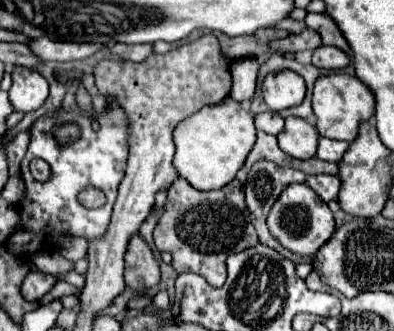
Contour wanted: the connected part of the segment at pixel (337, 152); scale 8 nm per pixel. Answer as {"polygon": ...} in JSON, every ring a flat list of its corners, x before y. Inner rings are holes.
{"polygon":[[319,138,317,158,319,160,329,160,329,162,339,162,347,148,349,148,349,142,339,142,339,140,331,140,331,138]]}

